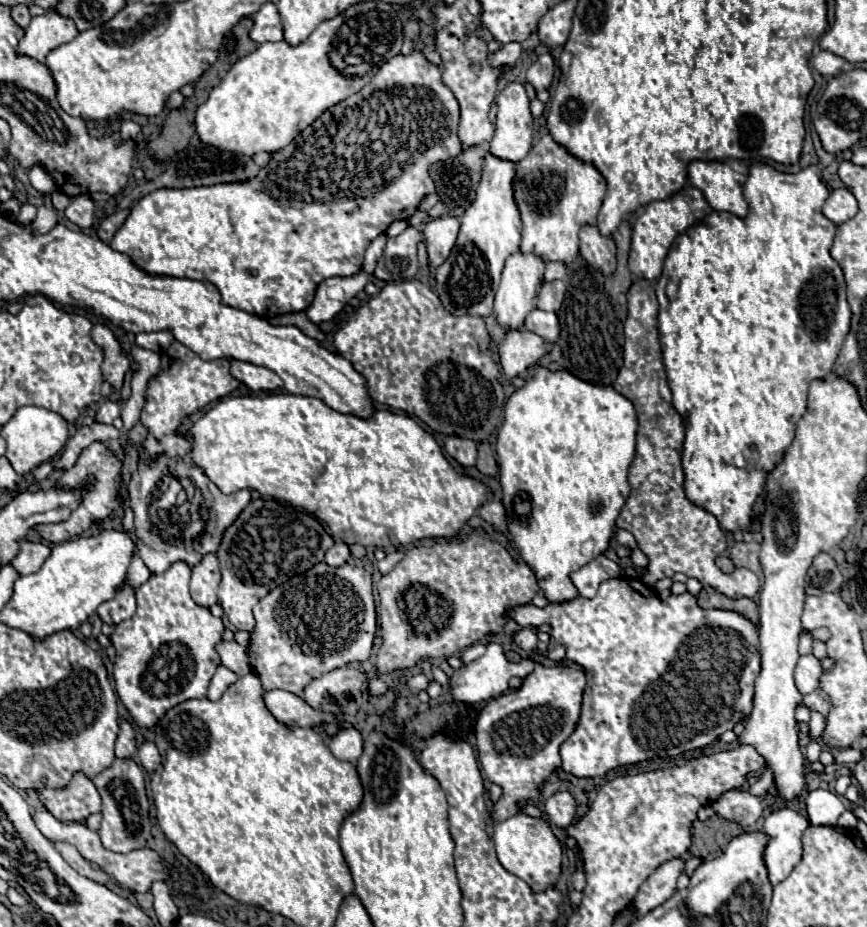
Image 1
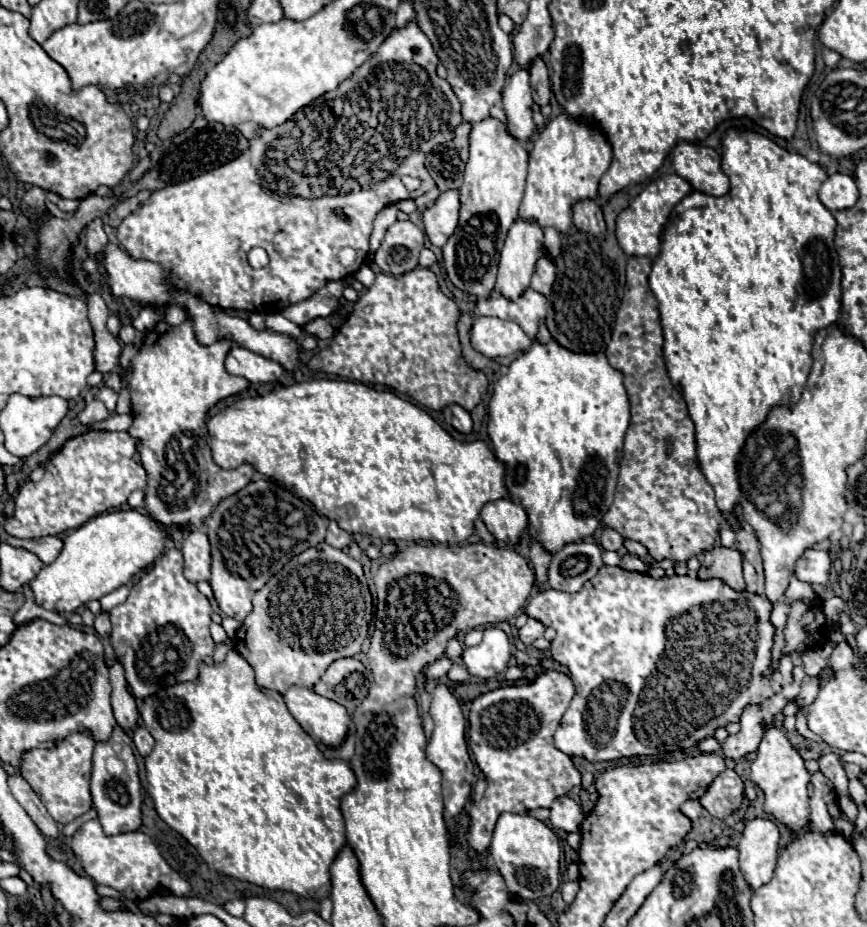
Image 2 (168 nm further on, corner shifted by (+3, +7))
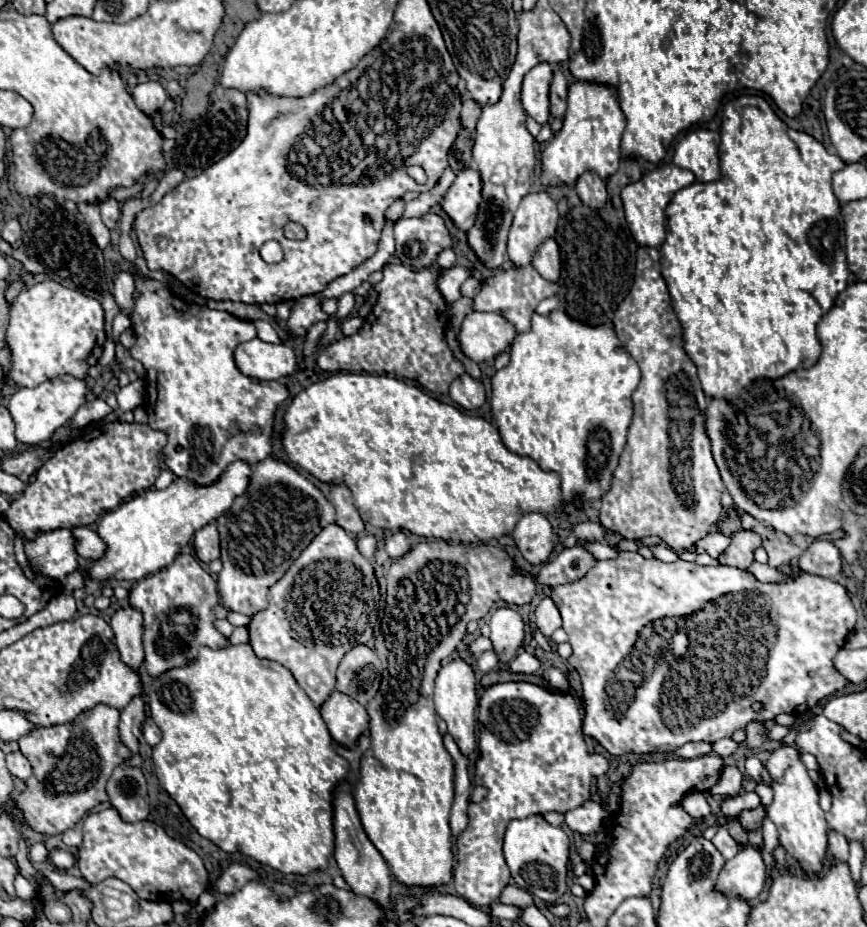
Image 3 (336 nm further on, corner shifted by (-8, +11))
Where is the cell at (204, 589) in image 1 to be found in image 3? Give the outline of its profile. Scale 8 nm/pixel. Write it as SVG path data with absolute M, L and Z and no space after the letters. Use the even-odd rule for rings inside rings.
M213 523L201 527L193 537L193 547L197 557L207 565L213 559L220 558L220 536Z

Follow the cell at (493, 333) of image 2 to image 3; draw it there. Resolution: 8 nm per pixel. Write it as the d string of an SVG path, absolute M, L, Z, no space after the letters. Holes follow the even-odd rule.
M471 311L461 323L457 341L471 361L483 363L503 353L513 343L515 335L515 327L501 315Z

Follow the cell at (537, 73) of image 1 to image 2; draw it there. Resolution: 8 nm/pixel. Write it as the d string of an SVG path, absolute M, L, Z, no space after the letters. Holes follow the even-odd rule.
M536 57L530 67L530 85L532 85L532 97L538 105L546 105L550 103L552 91L550 91L550 79L548 79L548 69L542 61L542 57Z

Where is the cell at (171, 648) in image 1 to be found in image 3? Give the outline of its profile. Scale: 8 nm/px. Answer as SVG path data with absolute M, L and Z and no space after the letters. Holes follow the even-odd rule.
M179 553L171 565L141 579L133 587L129 603L141 609L145 615L145 667L151 677L157 677L173 667L185 665L189 659L195 659L201 645L209 645L211 649L227 645L227 639L213 627L213 607L219 603L217 581L193 555Z

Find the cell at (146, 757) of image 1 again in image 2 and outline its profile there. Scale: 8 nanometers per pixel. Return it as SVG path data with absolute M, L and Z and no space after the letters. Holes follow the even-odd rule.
M136 727L132 733L132 741L134 741L134 745L142 757L146 757L154 747L154 737L148 733L146 727Z

